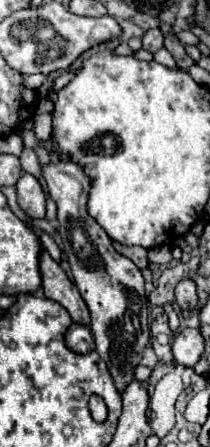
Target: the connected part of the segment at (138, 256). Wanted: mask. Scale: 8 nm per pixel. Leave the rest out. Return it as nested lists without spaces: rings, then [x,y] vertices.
[[[113,244],[115,246],[115,250],[119,252],[119,254],[123,254],[123,256],[127,256],[141,272],[145,270],[145,268],[149,268],[149,258],[147,258],[147,250],[145,248],[139,248],[139,246],[121,246],[121,244]]]

